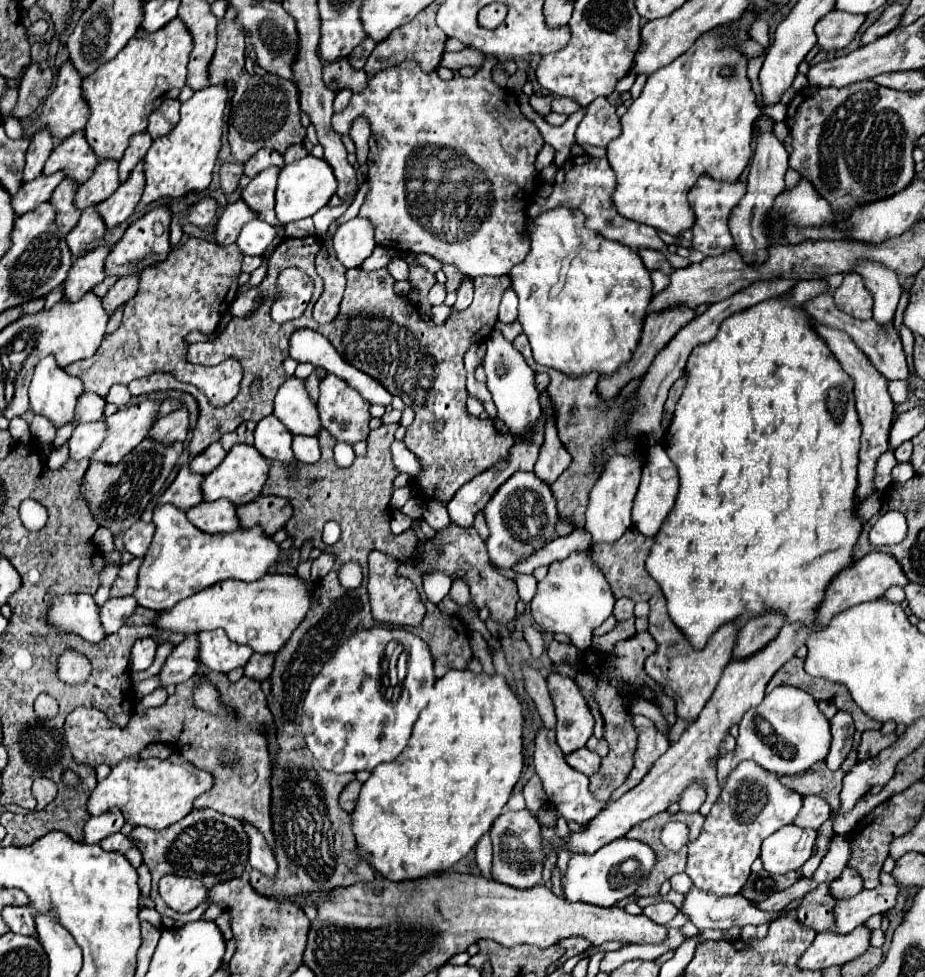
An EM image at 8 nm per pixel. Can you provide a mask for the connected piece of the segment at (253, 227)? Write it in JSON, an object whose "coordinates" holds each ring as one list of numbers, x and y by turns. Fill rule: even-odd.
{"coordinates":[[252,220,242,226,236,244,244,256,262,256,262,252,268,248,274,236,276,230,272,226,260,220]]}

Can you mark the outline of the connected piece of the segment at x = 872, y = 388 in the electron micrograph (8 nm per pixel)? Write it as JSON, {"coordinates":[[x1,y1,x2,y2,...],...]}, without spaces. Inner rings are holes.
{"coordinates":[[812,322,812,328,816,330,816,334,820,338,824,338,824,342,832,350,834,358,840,362,842,370,854,380,856,410,858,410,858,416,862,422,862,448,860,448,860,466,858,466,858,498,864,500,868,494,874,492,872,476,874,476,876,460,882,452,888,450,888,430,892,426,892,416,894,416,894,402,886,390,888,380,874,368,874,364,868,360,868,356,864,356,864,352,858,350,858,346,852,342,852,338,844,330,830,328,830,326,824,326,818,322]]}

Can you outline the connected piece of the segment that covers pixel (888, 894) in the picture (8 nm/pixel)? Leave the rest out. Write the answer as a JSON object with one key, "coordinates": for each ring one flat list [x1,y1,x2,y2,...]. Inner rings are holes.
{"coordinates":[[878,886,876,890,860,890,858,894,838,900,834,906,834,932,848,934,856,926,862,926,870,916,888,912,896,904,898,886]]}

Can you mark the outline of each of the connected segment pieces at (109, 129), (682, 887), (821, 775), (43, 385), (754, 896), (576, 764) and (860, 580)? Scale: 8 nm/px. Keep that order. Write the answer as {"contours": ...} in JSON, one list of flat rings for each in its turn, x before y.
{"contours":[[[174,18,168,22,168,26,164,26,164,30,158,30,156,34,144,34,138,30,116,58,84,78,82,96,90,108,84,136,98,160,120,160,128,148,128,140,134,134,146,130,152,110,156,110,168,98,178,98,186,84,190,52,192,36,180,18]],[[685,872,672,876,670,883,672,890,681,894,686,894,686,892,688,892,688,890,694,886,689,876]],[[818,768,810,774,804,774,800,778,794,776,782,776,780,782,792,790,796,790,798,794,806,796,806,794,816,794,820,798,824,798,832,812,830,816,834,816,840,808,840,790,842,790,842,778,846,776,844,770,828,770,828,768]],[[52,356,38,362,30,382,30,406,34,414,46,416,56,430,76,422,74,410,82,394,82,380,60,370]],[[762,870,758,874,750,874,750,878,742,890,742,896,752,902,762,902,770,894,786,890,788,886,792,886,798,880,800,880,798,872,788,872,782,876,776,876,776,874,768,874,766,870]],[[580,748,580,750,576,750,574,754,568,754,568,756,566,756,566,762,568,762,574,770,578,770,578,772,582,772,582,774,586,774,586,776,594,776,594,774,598,772,598,768,600,768,602,758,600,758,596,752,588,750,588,748]],[[870,552,868,556,864,556,862,560,858,560,854,566,850,566,848,570,840,572,840,576,836,576,824,596,824,602,818,608,818,622,820,624,828,624,830,618,850,606,862,604,862,602,870,602,876,600,880,596,884,596,884,592,890,586,906,586,908,578,902,572,902,566,896,562,896,558,892,554,886,552]]]}

